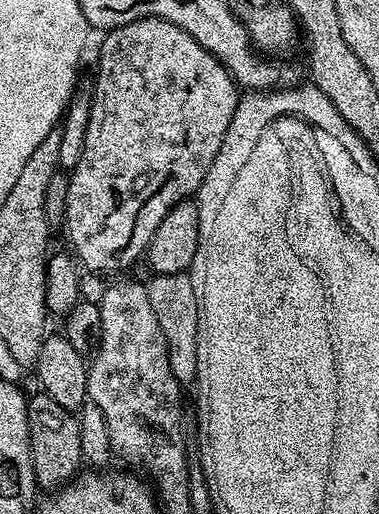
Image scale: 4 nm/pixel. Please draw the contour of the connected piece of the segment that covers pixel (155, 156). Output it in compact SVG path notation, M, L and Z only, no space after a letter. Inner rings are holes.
M140 19L131 21L122 27L108 32L101 43L101 60L97 63L97 88L91 92L93 104L91 117L87 125L87 137L83 145L83 153L79 161L71 168L73 175L69 179L69 188L65 191L65 231L69 234L69 243L74 247L76 258L85 263L93 273L103 271L121 271L129 267L137 258L144 256L149 249L151 237L155 237L155 229L159 229L159 221L167 217L167 213L177 203L184 203L196 196L203 185L219 149L223 145L223 137L227 137L227 129L231 125L231 117L237 108L239 88L233 80L233 74L222 65L195 37L191 37L179 25L171 25L171 21L162 19Z

